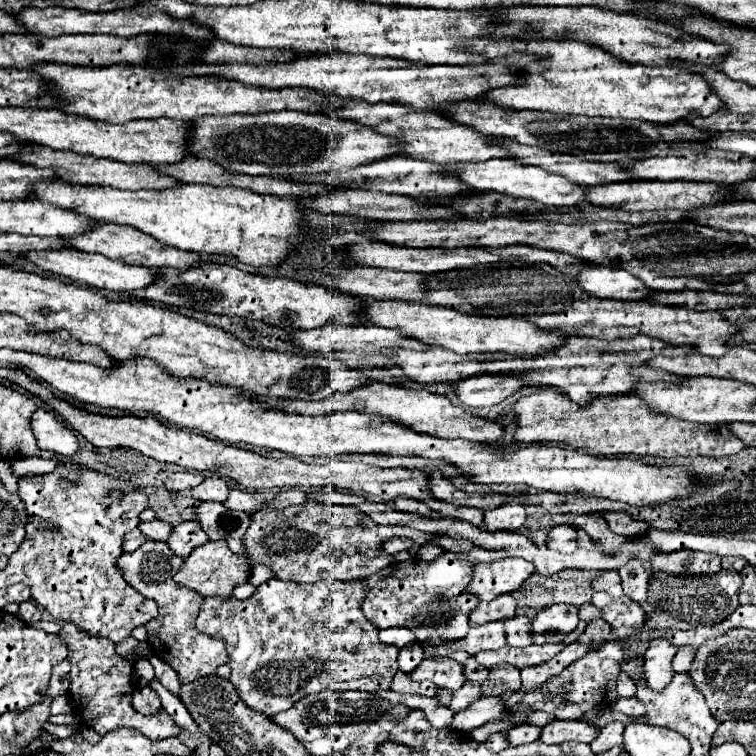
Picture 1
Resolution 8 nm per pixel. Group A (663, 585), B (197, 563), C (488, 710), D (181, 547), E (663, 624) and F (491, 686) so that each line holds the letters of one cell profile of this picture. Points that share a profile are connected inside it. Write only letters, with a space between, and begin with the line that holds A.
A E
B
C
D
F

